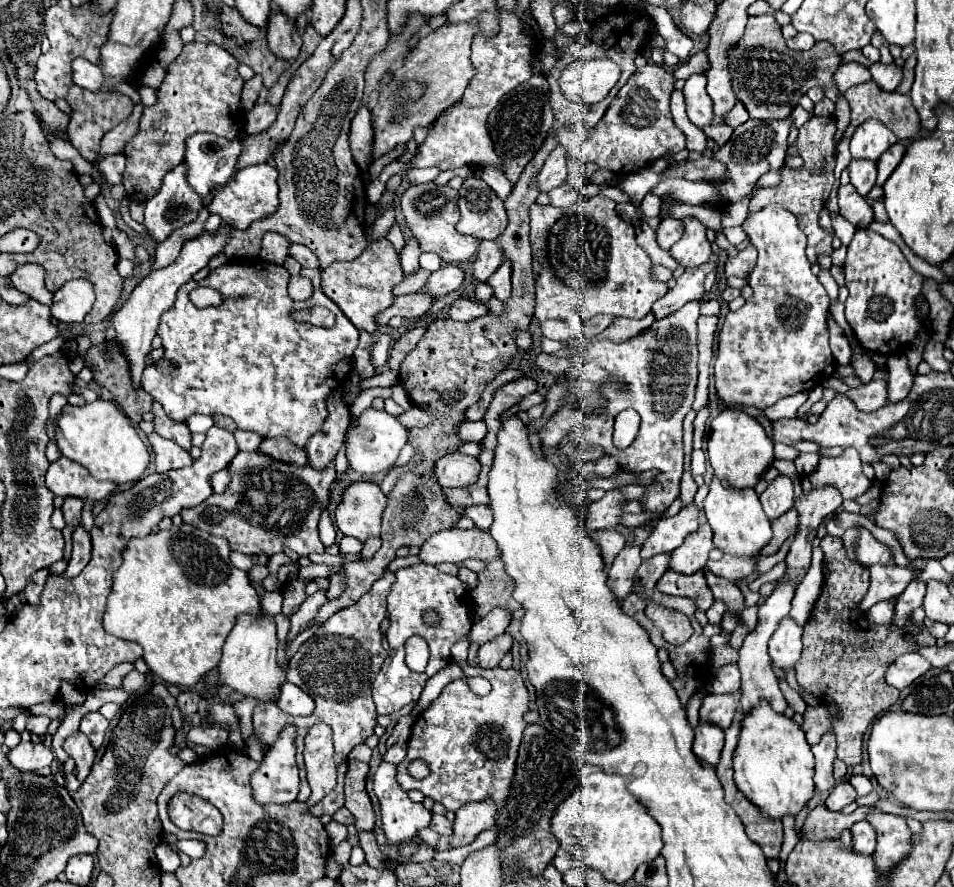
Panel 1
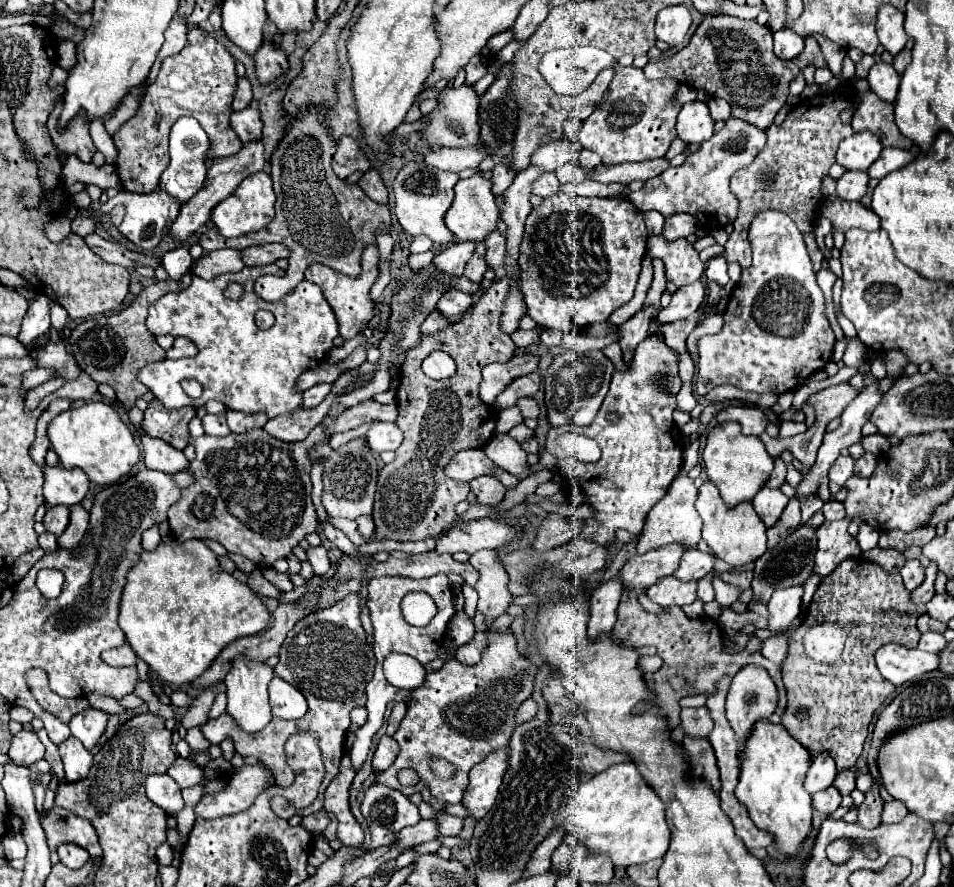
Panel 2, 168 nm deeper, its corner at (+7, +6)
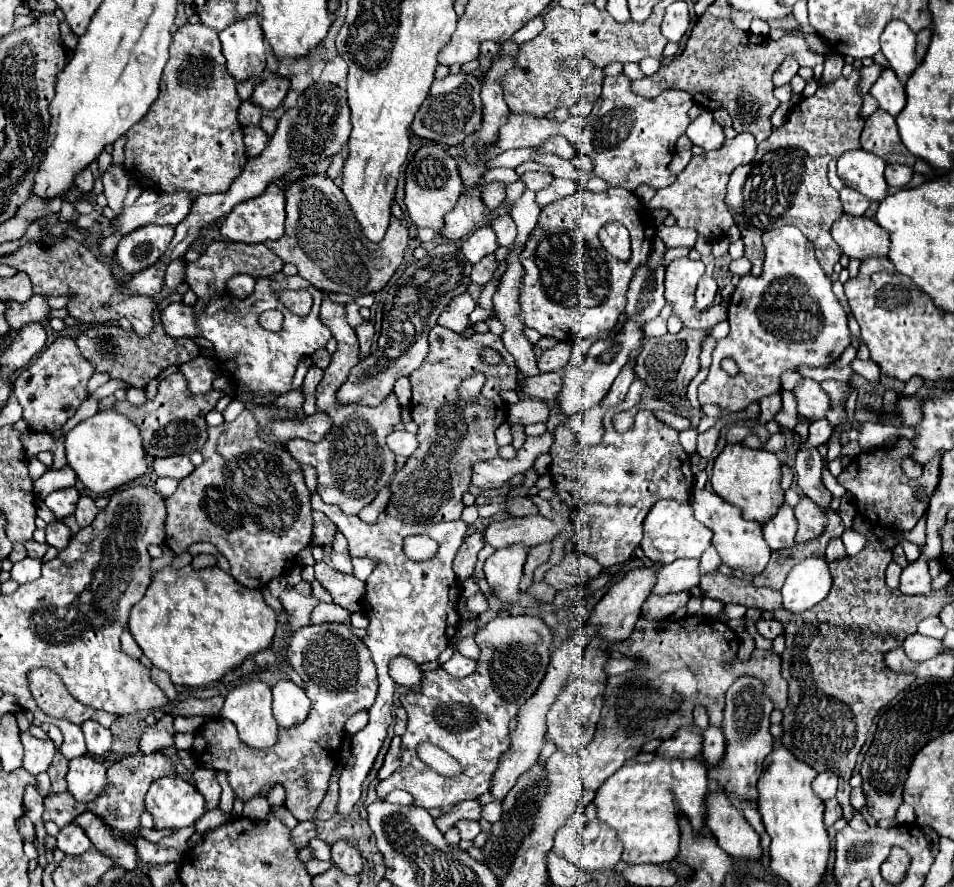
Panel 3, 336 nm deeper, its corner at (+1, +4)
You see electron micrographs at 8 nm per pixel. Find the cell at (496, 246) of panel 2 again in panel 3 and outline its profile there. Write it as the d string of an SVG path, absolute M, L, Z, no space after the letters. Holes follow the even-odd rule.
M502 214L500 218L496 218L496 220L490 224L490 228L496 232L500 246L510 248L510 246L514 244L514 240L516 240L516 224L514 224L514 220L510 218L510 214Z

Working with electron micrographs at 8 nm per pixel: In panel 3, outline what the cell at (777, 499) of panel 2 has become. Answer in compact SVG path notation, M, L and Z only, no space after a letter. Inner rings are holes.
M782 504L768 522L764 522L764 540L772 550L782 550L790 548L794 544L794 534L796 534L796 518L794 510L788 504Z

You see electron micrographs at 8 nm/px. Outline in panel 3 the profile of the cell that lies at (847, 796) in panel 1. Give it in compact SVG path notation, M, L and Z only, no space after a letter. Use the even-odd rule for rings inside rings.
M836 798L826 800L824 804L826 804L826 810L824 810L824 824L826 824L826 828L830 828L838 818L842 818L842 806L838 804Z

